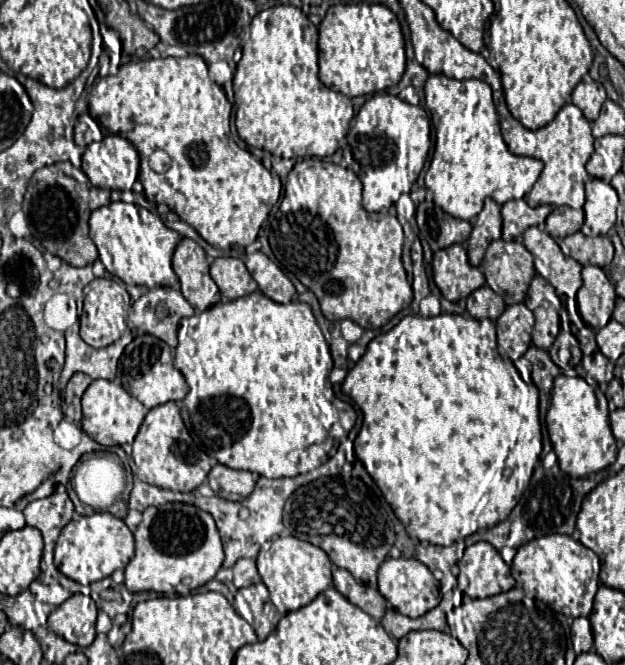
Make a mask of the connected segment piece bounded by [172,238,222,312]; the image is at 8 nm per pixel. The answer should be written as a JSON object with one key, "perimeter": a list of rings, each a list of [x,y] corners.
{"perimeter":[[[180,240],[172,258],[172,266],[182,284],[184,298],[198,312],[204,312],[222,300],[222,294],[208,272],[206,252],[194,240]]]}

